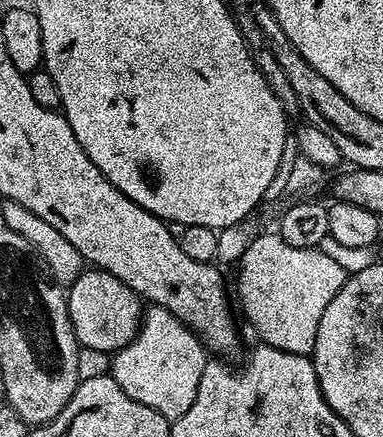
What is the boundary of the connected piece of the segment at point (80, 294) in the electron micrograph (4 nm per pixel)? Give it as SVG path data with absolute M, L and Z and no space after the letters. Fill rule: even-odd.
M87 267L68 286L66 305L72 322L74 336L83 348L100 350L113 354L128 346L132 338L136 338L138 326L142 323L144 304L120 278L112 278L112 274L101 272L96 267Z

